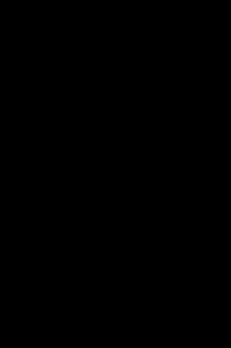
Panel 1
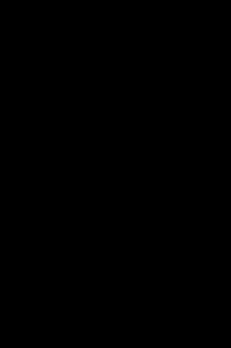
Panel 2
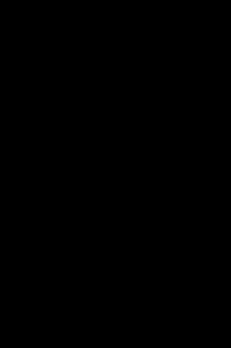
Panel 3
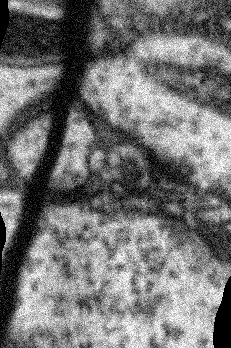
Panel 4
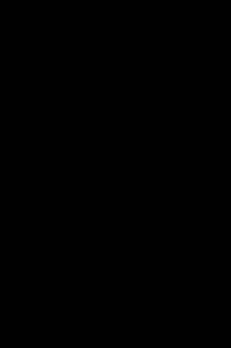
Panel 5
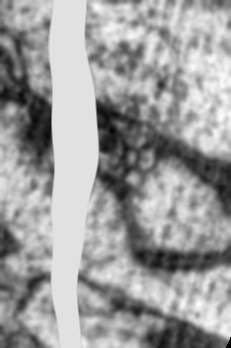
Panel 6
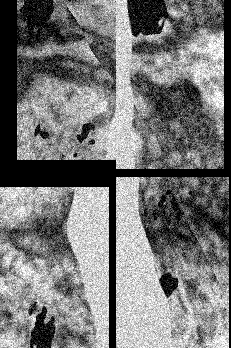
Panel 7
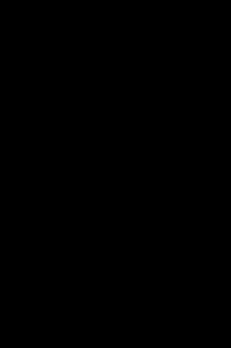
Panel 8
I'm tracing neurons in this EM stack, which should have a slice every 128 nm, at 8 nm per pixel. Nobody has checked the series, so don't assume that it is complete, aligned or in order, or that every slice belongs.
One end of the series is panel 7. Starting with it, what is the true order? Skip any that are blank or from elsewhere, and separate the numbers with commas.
7, 4, 6

